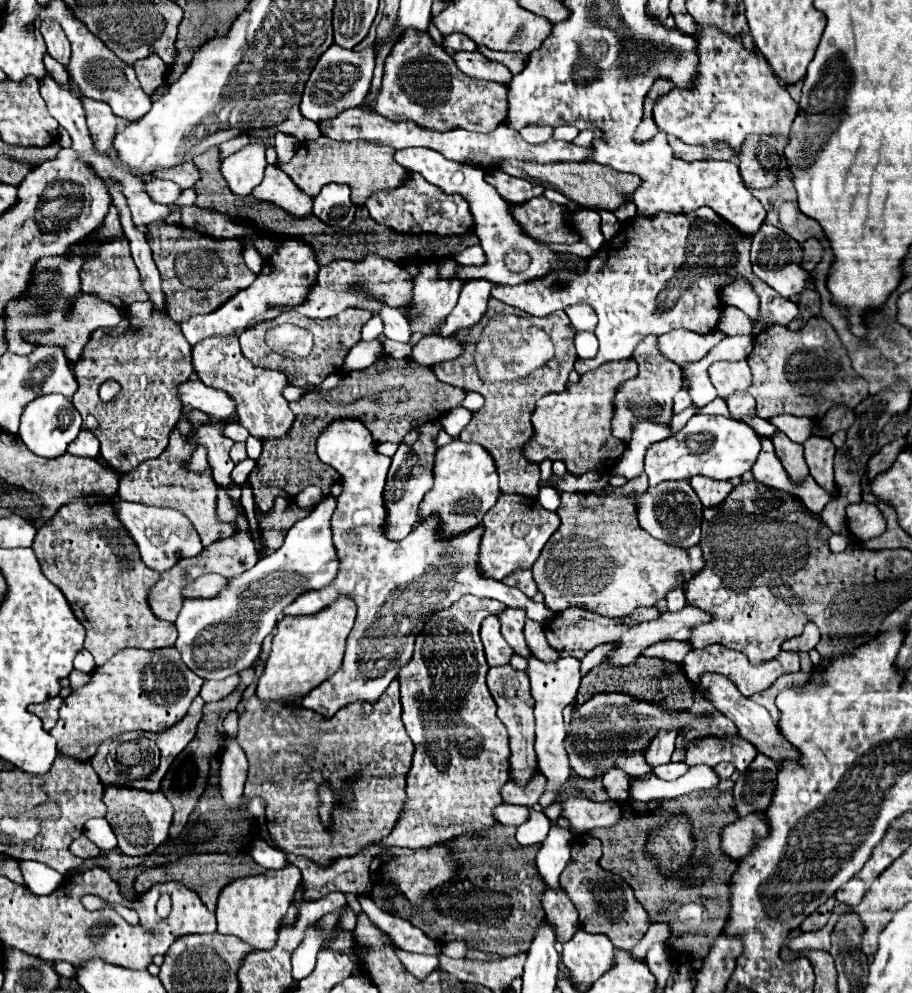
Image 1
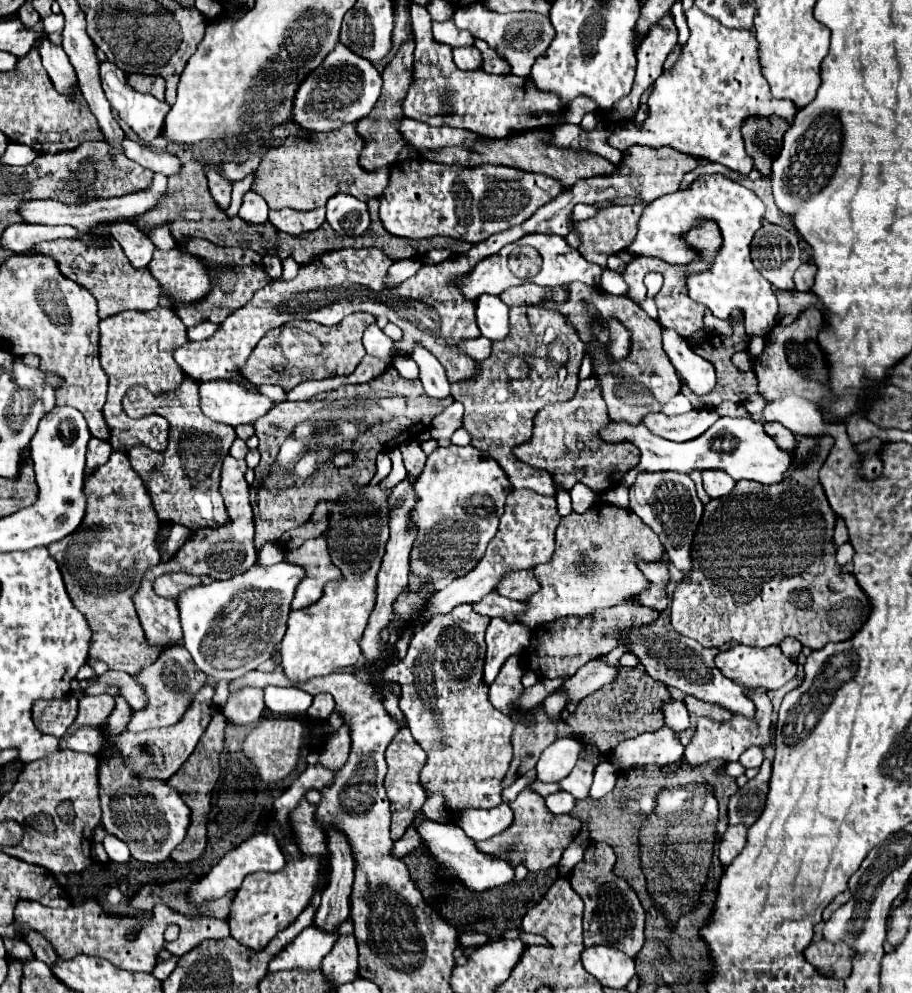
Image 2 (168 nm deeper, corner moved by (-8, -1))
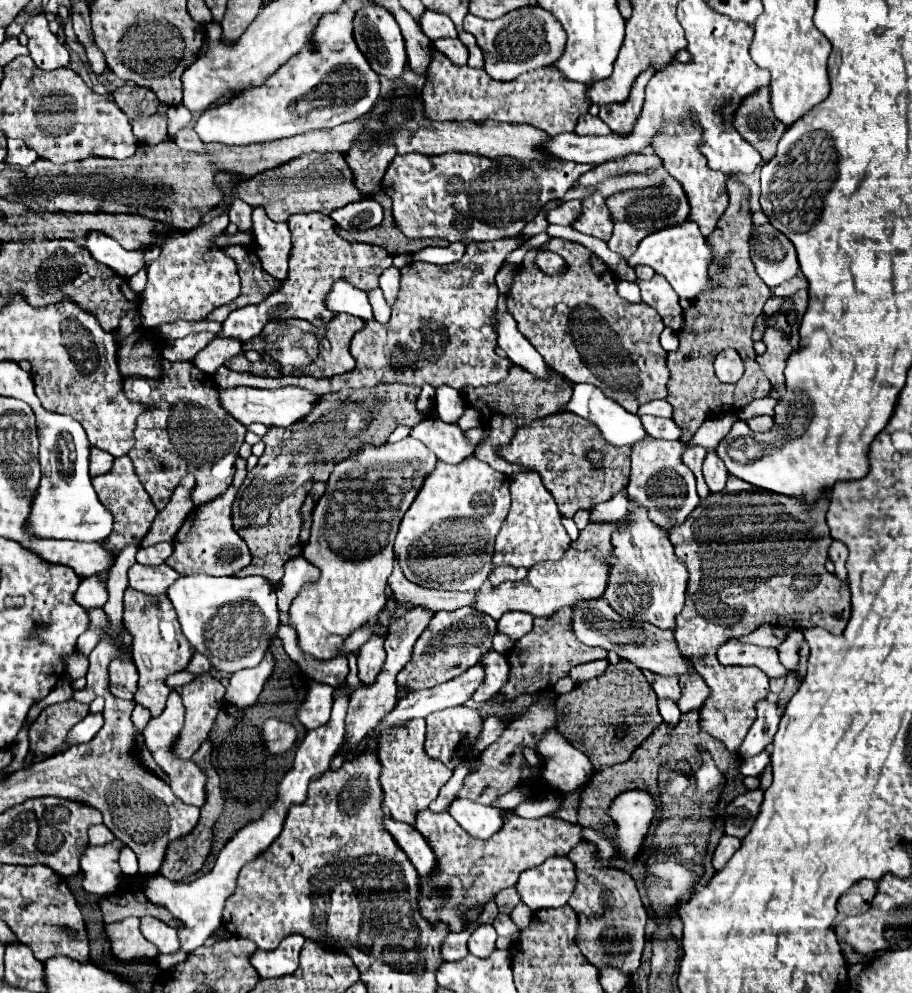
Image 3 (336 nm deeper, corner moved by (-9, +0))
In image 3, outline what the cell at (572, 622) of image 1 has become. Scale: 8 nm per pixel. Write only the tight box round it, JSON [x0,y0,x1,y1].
[503,608,607,700]

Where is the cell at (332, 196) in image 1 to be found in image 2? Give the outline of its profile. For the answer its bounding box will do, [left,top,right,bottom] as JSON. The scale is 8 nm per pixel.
[326,193,370,235]

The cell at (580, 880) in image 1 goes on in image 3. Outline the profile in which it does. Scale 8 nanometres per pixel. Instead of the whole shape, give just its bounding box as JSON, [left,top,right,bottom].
[569,842,647,972]

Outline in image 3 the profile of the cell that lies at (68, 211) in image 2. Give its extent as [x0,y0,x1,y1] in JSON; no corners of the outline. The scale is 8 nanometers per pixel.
[168,104,193,138]

